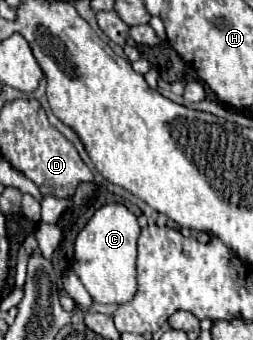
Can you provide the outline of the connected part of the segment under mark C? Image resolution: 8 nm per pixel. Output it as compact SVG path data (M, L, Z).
M122 203L100 207L86 227L78 233L74 245L72 269L80 277L86 291L98 303L124 303L136 293L136 241L140 225L136 215Z

